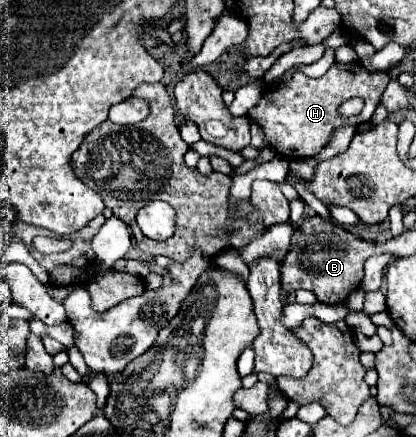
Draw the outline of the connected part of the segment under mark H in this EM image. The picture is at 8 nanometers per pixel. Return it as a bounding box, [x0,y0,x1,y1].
[248,61,390,159]

